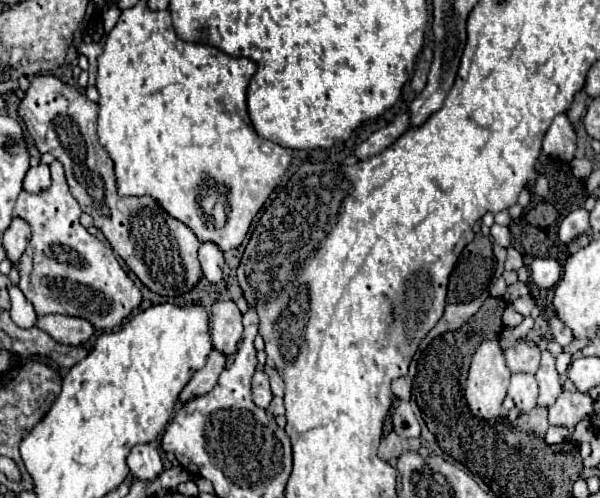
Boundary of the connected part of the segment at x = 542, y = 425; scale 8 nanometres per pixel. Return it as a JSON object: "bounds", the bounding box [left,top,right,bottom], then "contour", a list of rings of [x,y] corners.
{"bounds":[507,406,549,436],"contour":[[[535,406],[535,410],[531,410],[529,414],[523,414],[521,410],[513,408],[507,412],[507,418],[523,428],[523,430],[529,430],[529,432],[535,432],[539,436],[545,436],[547,428],[549,428],[549,422],[547,422],[547,408],[545,406]]]}

